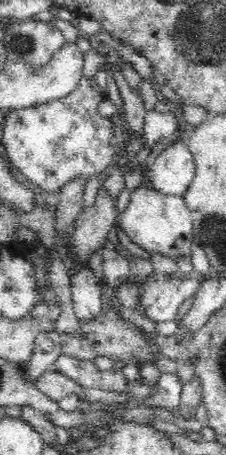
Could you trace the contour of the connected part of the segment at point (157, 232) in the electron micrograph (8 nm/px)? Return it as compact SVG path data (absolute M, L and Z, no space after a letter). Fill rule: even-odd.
M139 185L130 195L125 211L119 215L120 227L132 242L149 253L171 256L176 262L179 256L191 255L193 221L184 198L164 196L153 188Z

